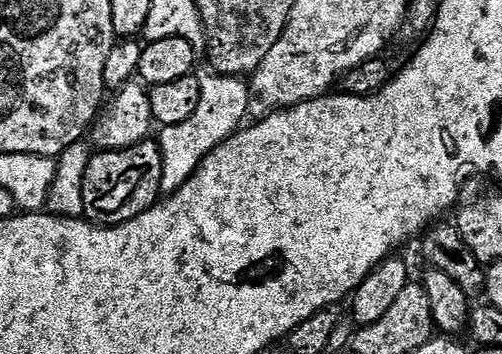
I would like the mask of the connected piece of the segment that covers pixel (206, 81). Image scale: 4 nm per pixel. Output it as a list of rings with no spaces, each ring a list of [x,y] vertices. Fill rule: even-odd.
[[[219,72],[211,73],[199,75],[202,88],[202,100],[198,104],[200,114],[194,114],[196,118],[190,116],[190,120],[182,120],[182,124],[178,124],[180,130],[176,130],[176,146],[180,146],[180,150],[160,150],[162,152],[160,189],[165,195],[182,188],[182,184],[186,184],[186,180],[190,180],[190,176],[194,176],[194,172],[202,164],[202,160],[206,160],[206,156],[210,152],[214,152],[214,148],[221,146],[231,134],[241,129],[249,117],[249,83],[240,76]],[[192,122],[200,122],[200,126],[196,126],[196,138],[200,138],[200,146],[204,146],[204,150],[192,150],[192,142],[184,142],[184,138],[192,138]]]

